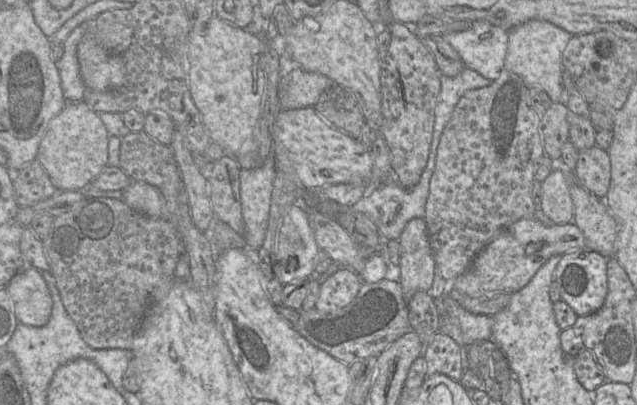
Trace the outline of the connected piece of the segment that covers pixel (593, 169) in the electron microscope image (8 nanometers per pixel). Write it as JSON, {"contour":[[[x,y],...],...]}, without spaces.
{"contour":[[[597,145],[578,151],[575,175],[585,189],[598,198],[605,199],[611,179],[608,151]]]}

